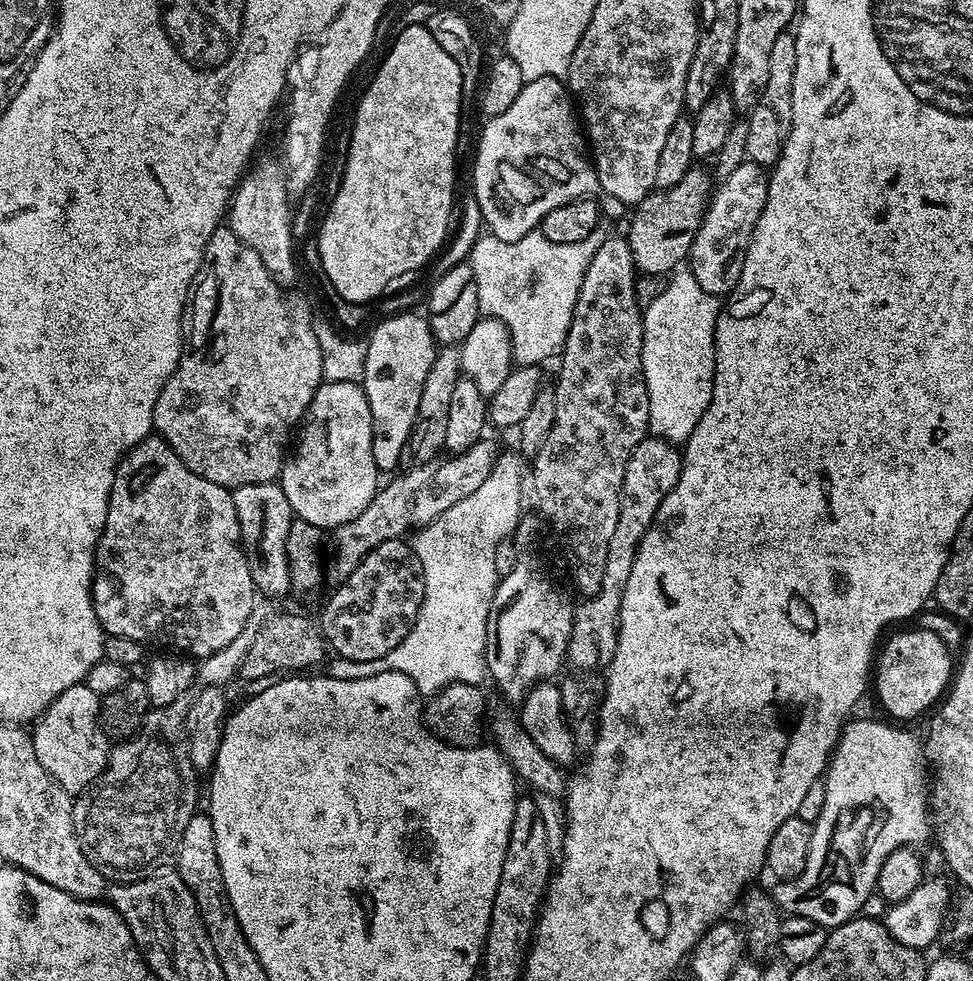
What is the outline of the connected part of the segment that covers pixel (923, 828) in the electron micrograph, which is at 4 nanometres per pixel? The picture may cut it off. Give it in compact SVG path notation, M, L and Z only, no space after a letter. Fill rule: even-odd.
M851 719L844 728L841 729L840 738L836 743L833 753L829 759L829 765L824 775L824 794L822 812L819 814L815 823L813 824L809 857L806 860L806 869L798 878L792 880L777 881L774 890L771 889L771 896L779 908L785 915L798 916L808 918L811 921L818 922L827 928L833 928L838 925L845 924L850 919L853 919L863 908L864 902L873 895L877 876L884 864L884 860L892 854L892 852L904 848L916 848L917 845L926 841L931 837L931 821L930 821L930 772L927 763L927 753L923 748L923 743L920 738L914 735L888 726L882 722L874 720L856 720Z

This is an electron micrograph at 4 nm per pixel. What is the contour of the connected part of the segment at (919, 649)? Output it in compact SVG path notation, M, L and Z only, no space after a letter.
M924 628L900 632L890 637L888 645L882 648L874 664L874 688L876 684L880 704L890 715L908 720L926 711L928 707L931 709L945 695L954 676L954 660L952 664L947 646L934 633Z

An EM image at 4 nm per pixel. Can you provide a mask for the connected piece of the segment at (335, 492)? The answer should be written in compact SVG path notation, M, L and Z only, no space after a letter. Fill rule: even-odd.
M329 380L321 384L310 402L299 432L300 441L296 444L296 453L293 456L291 453L285 459L278 477L286 498L290 498L293 513L316 528L328 530L358 518L358 514L366 510L378 491L378 473L372 449L372 415L363 387L357 381Z

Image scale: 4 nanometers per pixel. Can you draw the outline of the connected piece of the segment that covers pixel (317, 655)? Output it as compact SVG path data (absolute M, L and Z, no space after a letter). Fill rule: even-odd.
M276 614L269 615L260 624L258 632L254 636L254 641L250 644L242 666L238 673L239 679L244 680L264 680L270 676L288 674L291 672L304 672L325 661L328 654L326 641L317 623L302 614Z

